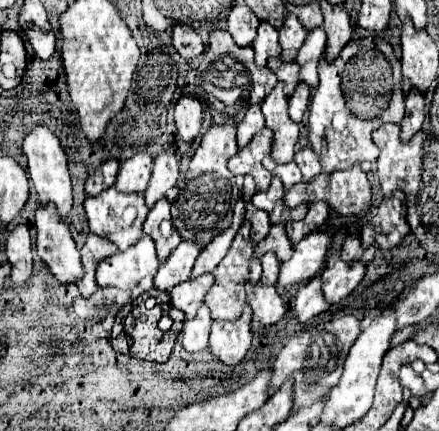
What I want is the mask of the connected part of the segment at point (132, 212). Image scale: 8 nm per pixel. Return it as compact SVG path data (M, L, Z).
M110 187L98 197L88 197L84 201L84 209L86 209L90 233L112 241L118 247L118 251L126 251L128 247L138 243L138 237L142 237L142 223L148 215L148 207L144 205L144 195L138 195L138 193L124 195L124 193L118 193L114 187Z

